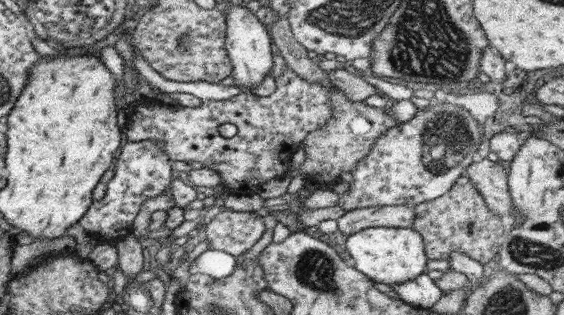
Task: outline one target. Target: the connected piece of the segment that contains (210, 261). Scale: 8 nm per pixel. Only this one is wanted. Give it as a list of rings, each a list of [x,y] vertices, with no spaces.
[[[207,250],[193,260],[188,271],[191,275],[205,274],[219,280],[229,276],[234,271],[236,259],[231,254],[221,250]]]

